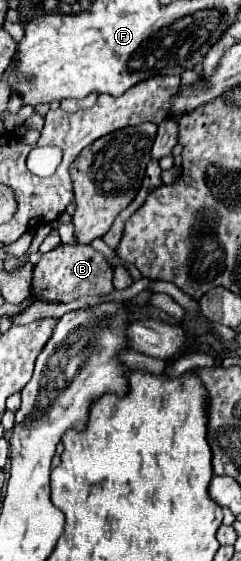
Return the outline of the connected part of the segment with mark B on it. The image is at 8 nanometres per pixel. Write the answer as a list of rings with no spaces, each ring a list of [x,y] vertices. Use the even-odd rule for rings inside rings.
[[[60,244],[41,257],[41,261],[33,268],[32,275],[33,297],[45,301],[59,301],[67,303],[77,297],[85,295],[109,295],[113,291],[111,279],[113,269],[107,265],[105,257],[95,251],[91,245],[66,245]]]

